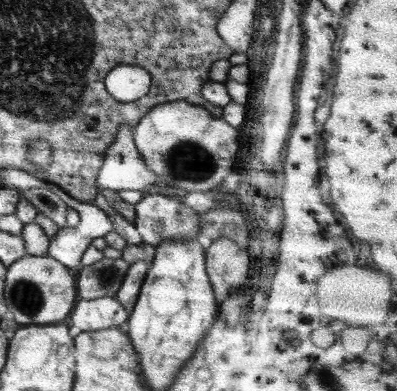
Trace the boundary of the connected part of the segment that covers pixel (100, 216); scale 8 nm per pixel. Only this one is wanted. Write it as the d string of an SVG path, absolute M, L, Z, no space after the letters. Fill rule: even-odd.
M101 202L79 207L78 226L61 227L54 238L50 238L47 254L74 271L91 242L113 230L113 224L103 208Z

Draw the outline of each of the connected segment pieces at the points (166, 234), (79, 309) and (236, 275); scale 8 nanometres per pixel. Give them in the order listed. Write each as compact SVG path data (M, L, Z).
M152 193L134 206L135 229L153 247L173 238L192 238L201 231L198 213L172 196Z
M115 296L81 300L70 314L70 336L120 326L129 319L129 313Z
M221 236L205 252L205 271L217 304L224 302L233 290L246 284L248 253L233 240Z

